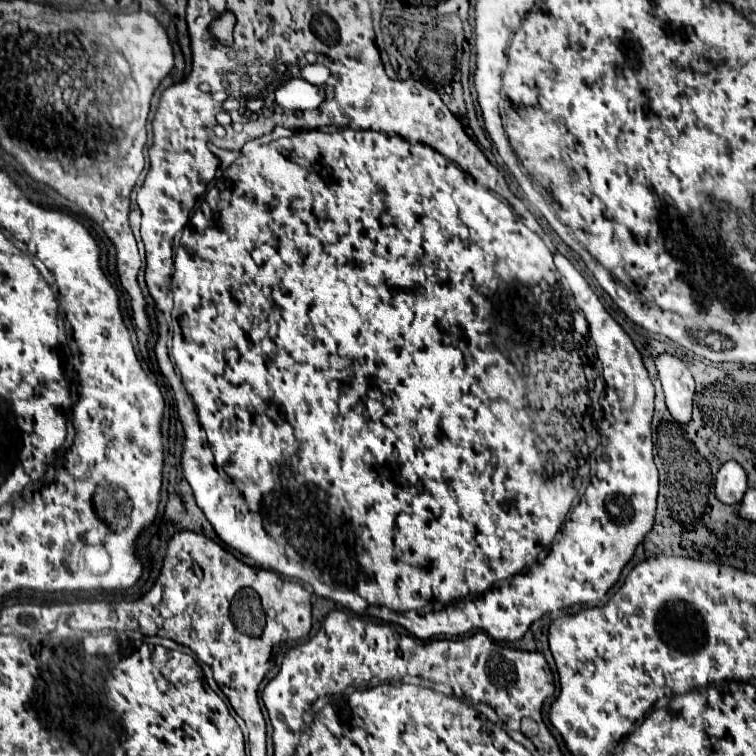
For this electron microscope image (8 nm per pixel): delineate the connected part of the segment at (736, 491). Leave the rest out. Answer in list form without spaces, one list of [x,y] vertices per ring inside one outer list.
[[[735,460],[725,462],[715,474],[717,498],[725,504],[735,504],[735,502],[741,502],[745,490],[747,490],[747,472]]]

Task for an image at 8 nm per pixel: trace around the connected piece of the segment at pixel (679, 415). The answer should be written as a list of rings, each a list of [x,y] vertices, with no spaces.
[[[659,354],[655,358],[655,366],[659,372],[659,380],[665,390],[667,408],[671,416],[685,424],[691,420],[693,396],[695,396],[695,380],[687,368],[687,364],[671,354]]]

